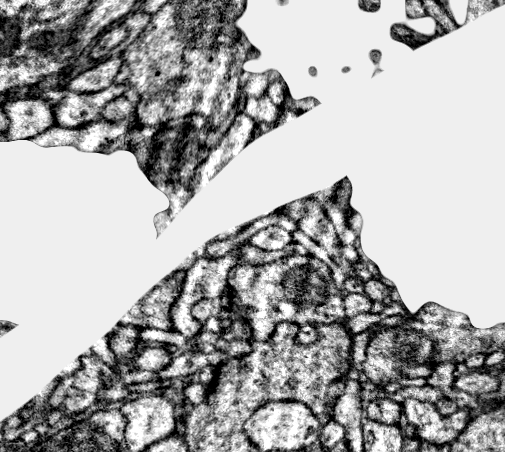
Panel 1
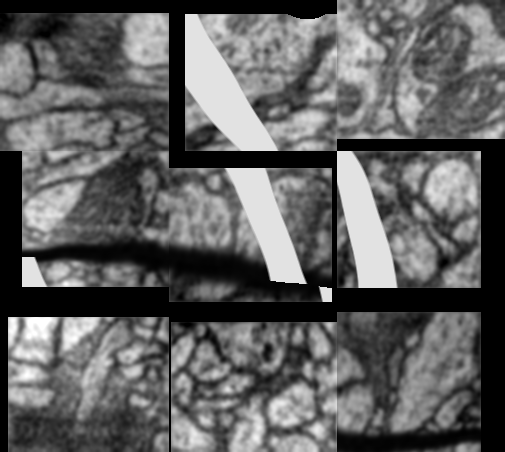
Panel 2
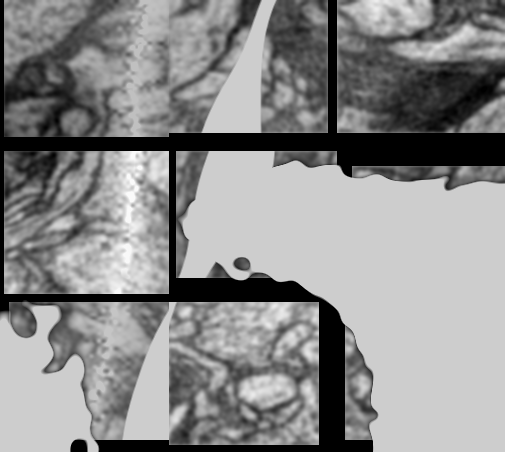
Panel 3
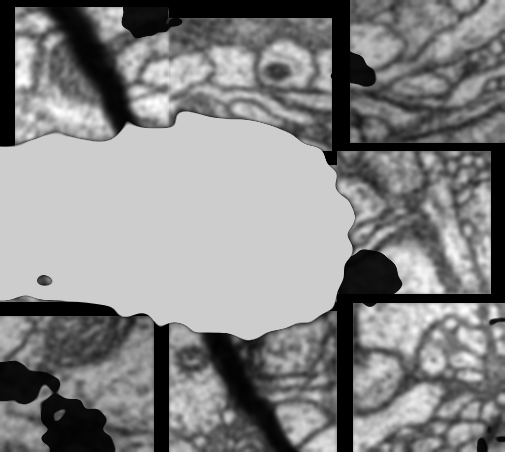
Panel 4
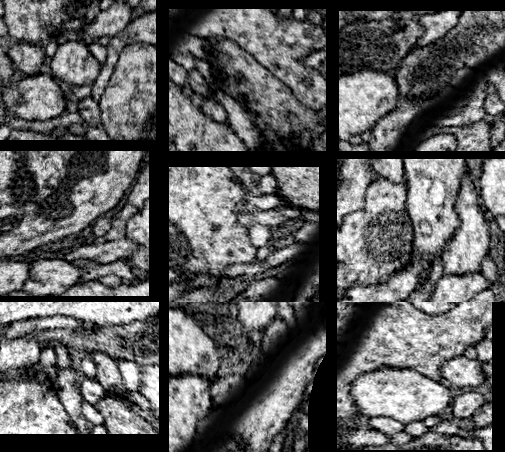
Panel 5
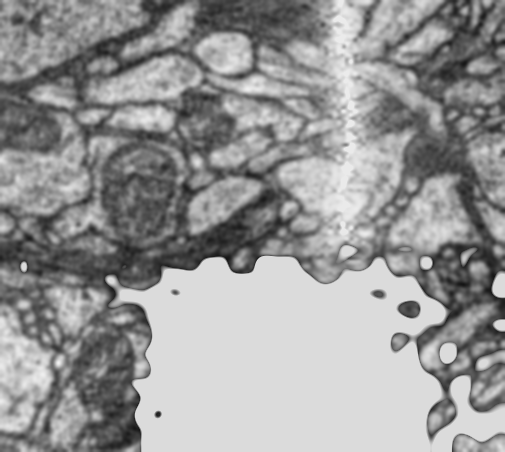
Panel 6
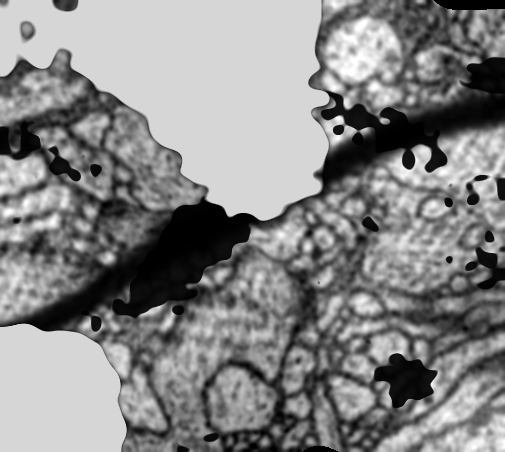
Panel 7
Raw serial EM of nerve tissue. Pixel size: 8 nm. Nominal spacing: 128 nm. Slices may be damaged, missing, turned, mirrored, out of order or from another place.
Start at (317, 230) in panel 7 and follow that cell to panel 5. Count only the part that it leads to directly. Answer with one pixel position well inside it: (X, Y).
(494, 107)

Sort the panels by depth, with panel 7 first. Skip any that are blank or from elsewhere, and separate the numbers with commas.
7, 1, 5, 3, 2, 6, 4

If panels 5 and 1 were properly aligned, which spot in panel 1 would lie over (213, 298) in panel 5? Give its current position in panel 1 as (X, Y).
(58, 422)

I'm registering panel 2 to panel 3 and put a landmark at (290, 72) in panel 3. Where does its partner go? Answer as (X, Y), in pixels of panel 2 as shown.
(140, 125)

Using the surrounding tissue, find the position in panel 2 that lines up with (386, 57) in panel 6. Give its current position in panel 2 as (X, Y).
(38, 358)

